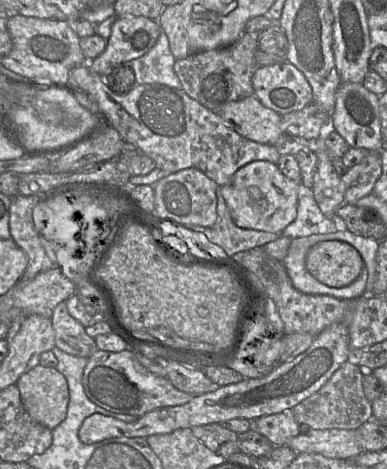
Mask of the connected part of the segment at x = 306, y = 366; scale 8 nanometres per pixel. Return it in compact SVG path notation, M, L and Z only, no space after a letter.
M333 323L319 333L312 344L294 359L277 363L274 368L260 378L244 378L242 381L220 386L215 391L200 394L189 402L154 409L127 423L112 417L94 413L86 417L79 429L79 439L85 444L100 442L112 437L148 437L167 434L177 429L210 423L223 423L234 418L250 421L265 416L290 411L298 403L317 392L347 360L353 358L349 347L349 329L344 323Z

